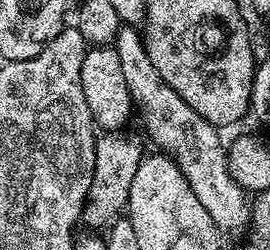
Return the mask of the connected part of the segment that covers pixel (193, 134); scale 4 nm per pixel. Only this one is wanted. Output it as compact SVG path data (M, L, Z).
M123 24L112 48L116 51L116 55L120 55L120 67L124 67L124 83L130 92L131 102L138 104L139 101L142 104L142 117L146 120L147 135L159 145L157 148L163 154L178 165L191 185L191 190L195 192L196 198L200 199L200 203L212 217L212 222L219 231L238 229L241 225L242 228L249 226L252 205L248 200L247 191L242 189L230 174L227 161L228 149L225 144L222 146L222 137L218 134L221 132L215 126L208 124L199 113L192 111L192 107L188 107L188 103L184 103L184 99L180 99L180 95L176 95L176 91L172 91L172 87L164 83L164 79L160 79L160 71L156 71L156 67L152 67L152 61L148 59L143 34L135 26Z

